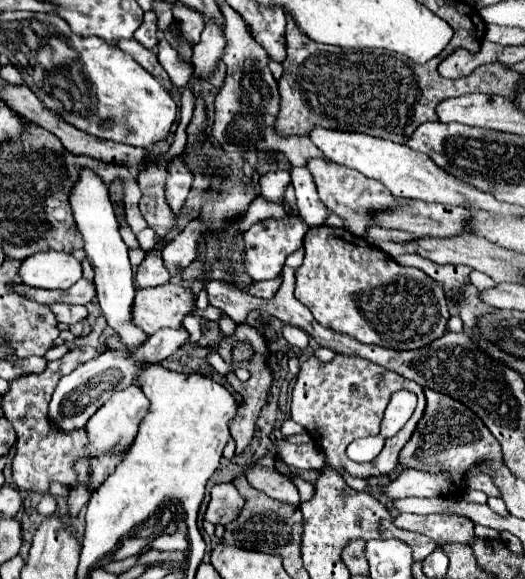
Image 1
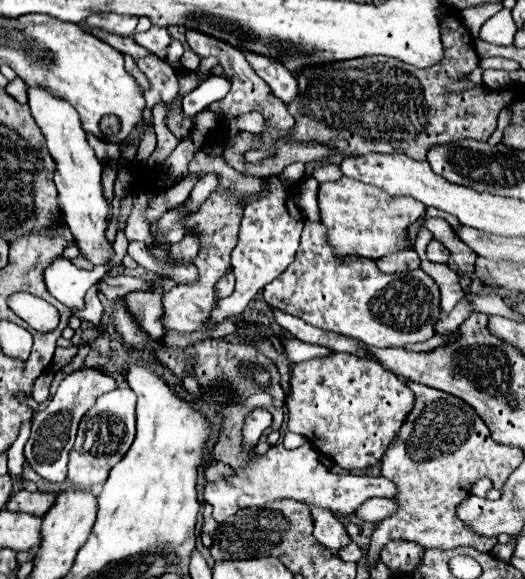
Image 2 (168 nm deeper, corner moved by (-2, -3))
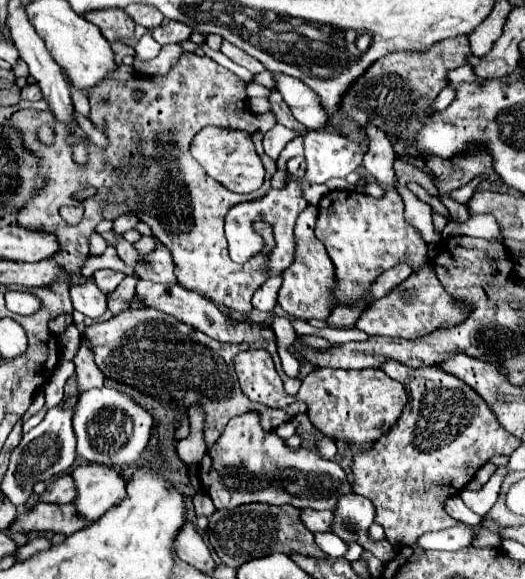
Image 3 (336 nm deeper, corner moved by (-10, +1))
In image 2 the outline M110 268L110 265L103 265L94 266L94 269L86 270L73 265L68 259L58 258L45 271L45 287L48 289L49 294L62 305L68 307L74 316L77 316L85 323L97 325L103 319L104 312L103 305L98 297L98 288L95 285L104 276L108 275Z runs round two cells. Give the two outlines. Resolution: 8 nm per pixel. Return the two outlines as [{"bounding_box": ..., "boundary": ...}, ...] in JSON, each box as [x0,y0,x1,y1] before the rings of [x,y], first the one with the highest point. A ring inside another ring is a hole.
[{"bounding_box":[45,258,110,312],"boundary":[[[58,258],[45,271],[45,287],[48,289],[49,294],[62,305],[68,307],[70,312],[78,312],[78,310],[84,309],[87,291],[95,286],[96,283],[99,283],[104,276],[108,275],[110,268],[110,265],[103,265],[94,266],[94,269],[86,270],[73,265],[68,259]]]},{"bounding_box":[73,286,103,325],"boundary":[[[93,286],[87,291],[85,295],[84,309],[73,312],[74,316],[77,316],[85,323],[91,325],[97,325],[101,319],[103,319],[103,305],[99,299],[98,288]]]}]

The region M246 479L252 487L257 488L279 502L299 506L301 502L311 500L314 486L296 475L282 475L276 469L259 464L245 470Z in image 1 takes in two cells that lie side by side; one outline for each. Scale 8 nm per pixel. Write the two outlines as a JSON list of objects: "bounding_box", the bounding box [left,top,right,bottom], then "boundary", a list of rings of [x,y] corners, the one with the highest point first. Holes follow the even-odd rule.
[{"bounding_box":[245,464,301,506],"boundary":[[[259,464],[252,465],[245,471],[249,484],[258,491],[264,492],[279,502],[285,502],[285,504],[294,506],[301,504],[298,490],[287,475],[282,475],[276,469],[272,470],[272,468]]]},{"bounding_box":[288,474,314,503],"boundary":[[[293,474],[289,475],[288,479],[290,479],[293,482],[294,487],[297,488],[300,495],[300,503],[311,500],[314,495],[314,486],[312,486],[310,482],[307,482],[306,480],[303,480],[303,478],[300,478],[300,476]]]}]

